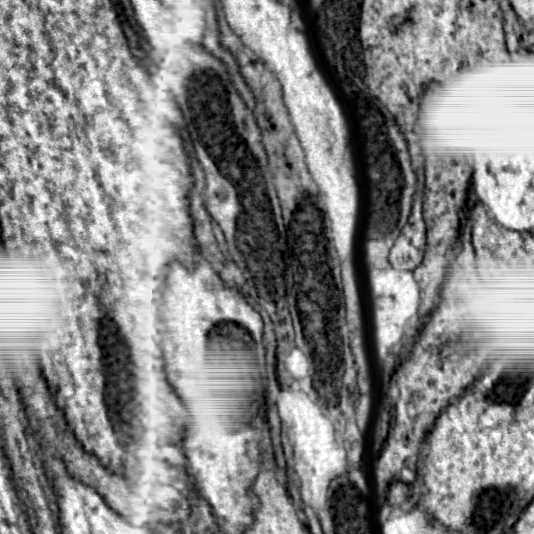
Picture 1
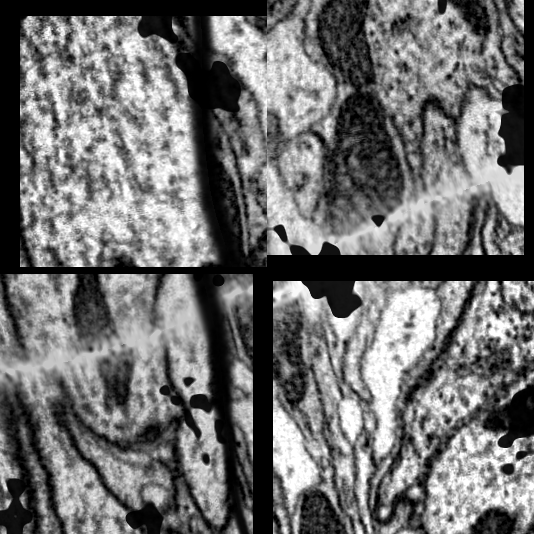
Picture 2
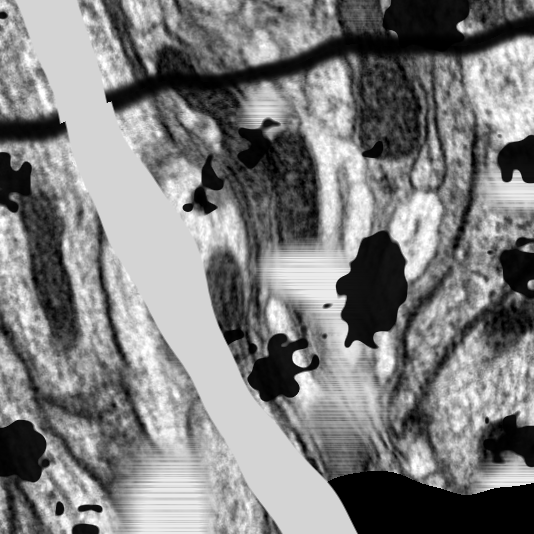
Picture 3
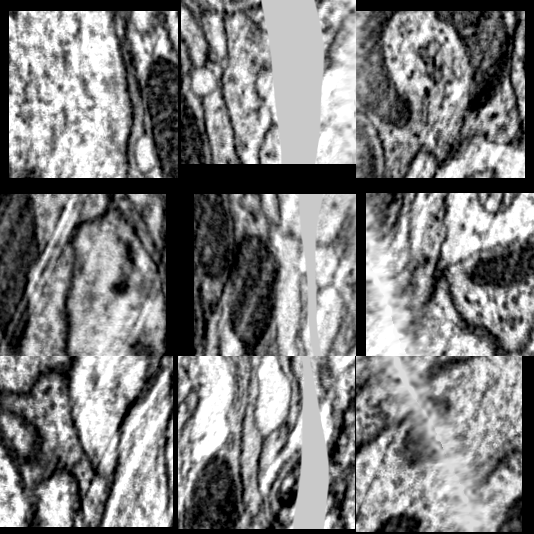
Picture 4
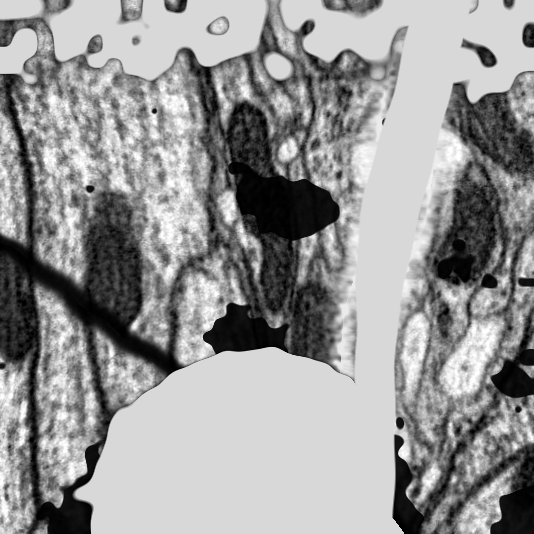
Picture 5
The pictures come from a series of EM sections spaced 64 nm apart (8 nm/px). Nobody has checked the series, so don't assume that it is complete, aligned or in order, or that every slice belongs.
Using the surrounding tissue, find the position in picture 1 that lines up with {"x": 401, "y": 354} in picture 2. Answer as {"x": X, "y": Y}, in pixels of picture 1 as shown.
{"x": 384, "y": 337}

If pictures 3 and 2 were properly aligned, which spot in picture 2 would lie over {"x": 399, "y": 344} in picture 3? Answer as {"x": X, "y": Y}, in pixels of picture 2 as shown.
{"x": 397, "y": 426}

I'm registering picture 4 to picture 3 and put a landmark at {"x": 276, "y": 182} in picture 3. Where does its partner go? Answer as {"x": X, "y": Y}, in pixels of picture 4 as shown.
{"x": 235, "y": 281}

